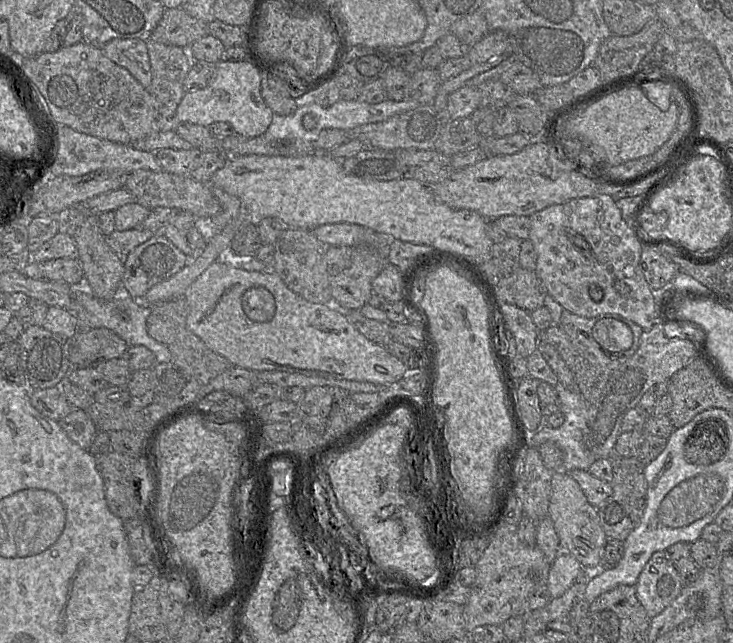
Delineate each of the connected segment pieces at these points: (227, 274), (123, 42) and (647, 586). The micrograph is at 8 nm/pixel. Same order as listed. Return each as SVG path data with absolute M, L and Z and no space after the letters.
M228 255L213 262L187 289L184 297L188 304L188 329L199 337L214 353L225 357L231 366L248 369L254 372L281 371L290 374L319 377L325 379L339 379L356 382L368 382L380 386L398 386L408 375L406 362L402 362L391 355L386 347L381 347L365 338L348 320L347 314L333 304L316 304L309 302L293 292L274 271L246 271L239 267Z
M115 38L101 46L102 53L115 64L127 69L147 90L151 84L151 64L146 39Z
M657 551L645 564L635 587L638 600L652 618L670 605L680 594L683 585L667 552Z

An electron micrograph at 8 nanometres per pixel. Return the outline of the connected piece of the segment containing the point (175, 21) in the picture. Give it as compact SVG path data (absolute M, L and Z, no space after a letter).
M178 7L165 10L149 38L166 45L188 48L207 34L207 22L190 16L182 7Z

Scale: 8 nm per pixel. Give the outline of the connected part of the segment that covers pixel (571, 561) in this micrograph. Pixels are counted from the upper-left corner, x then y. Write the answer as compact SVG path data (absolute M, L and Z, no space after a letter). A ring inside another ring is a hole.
M561 551L551 563L547 587L551 598L561 596L575 582L583 569L580 562L569 552Z

